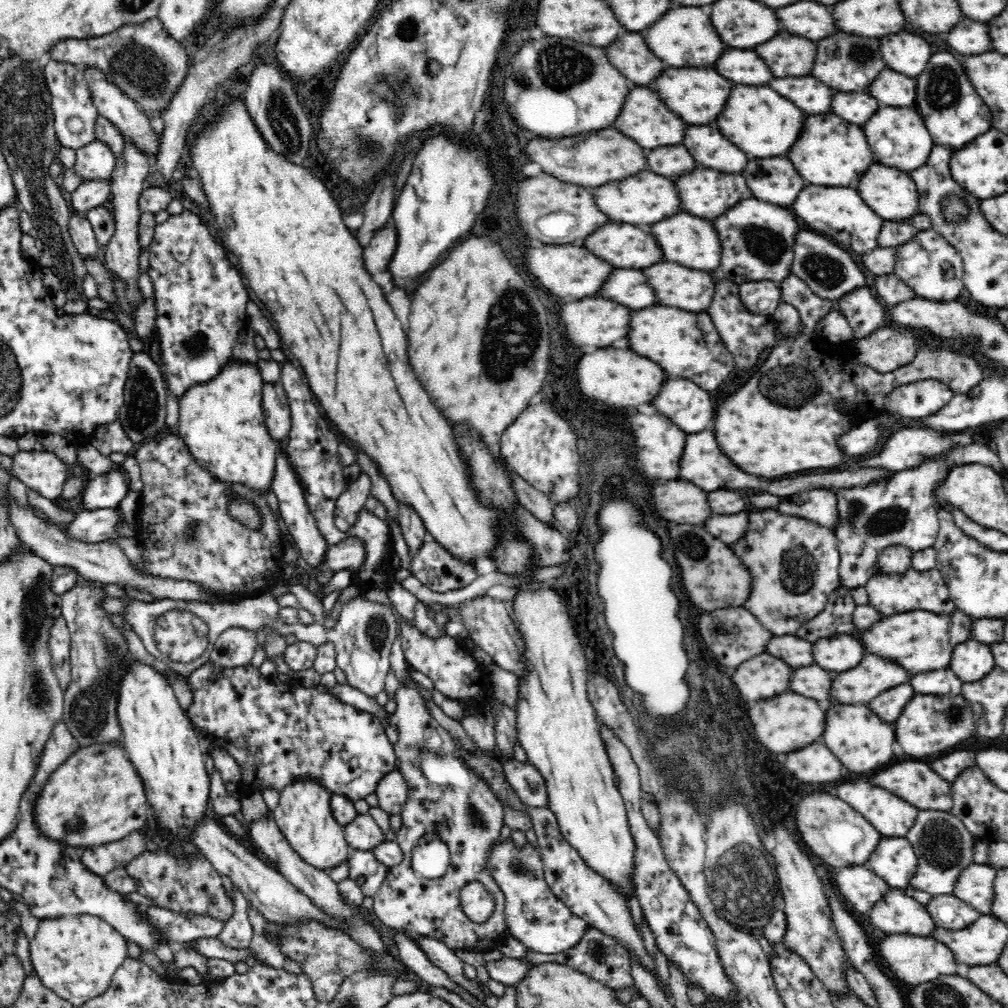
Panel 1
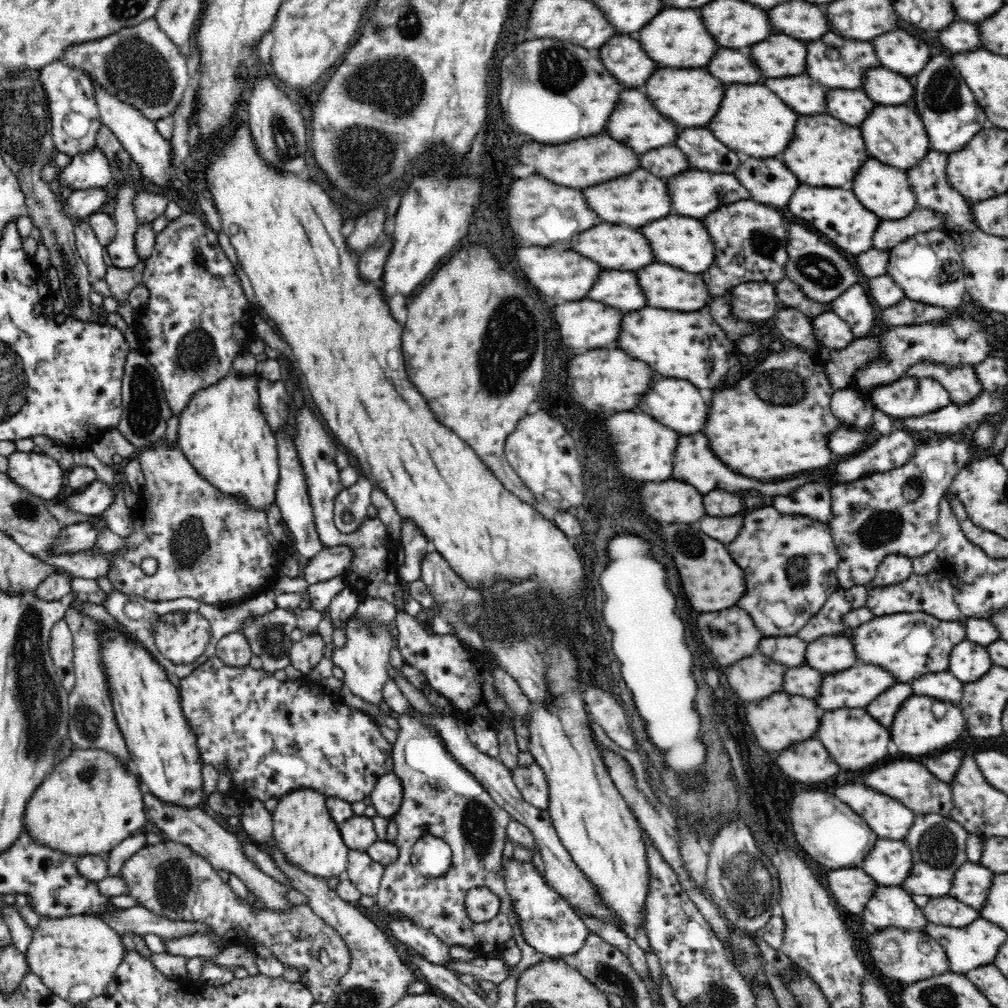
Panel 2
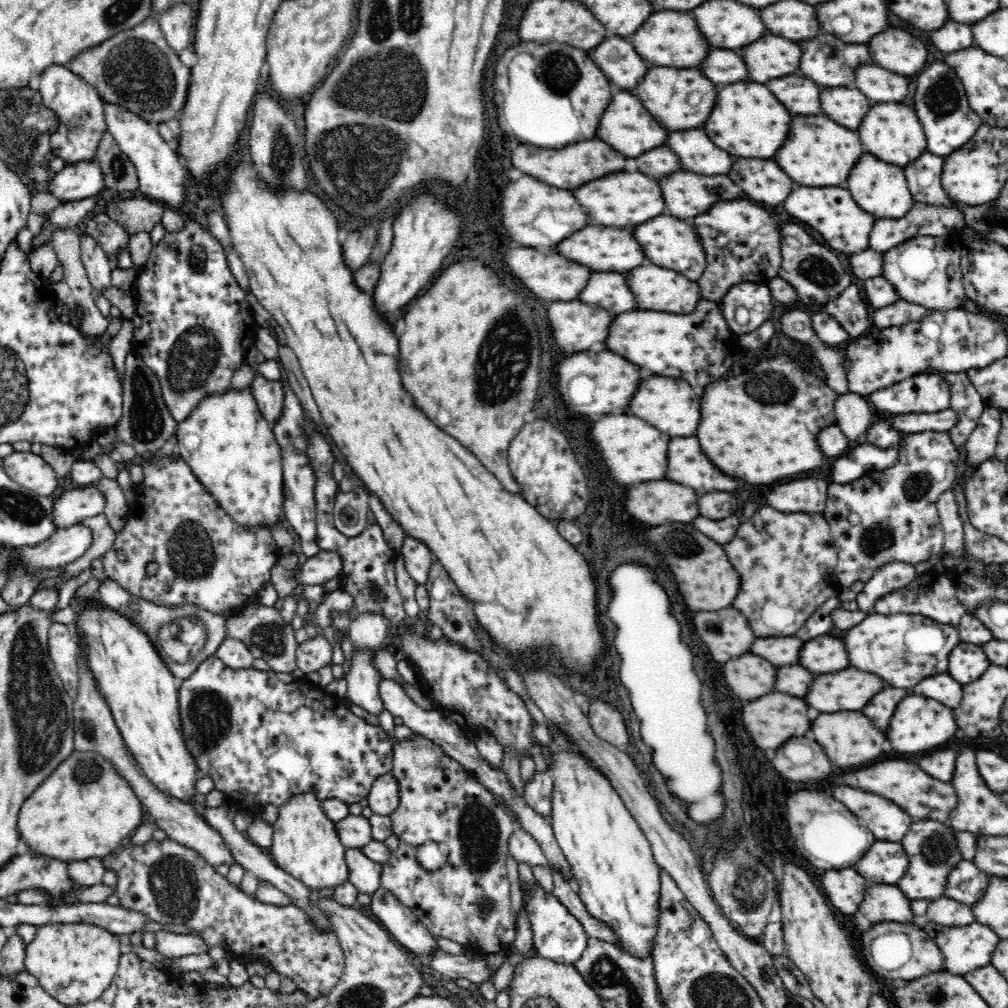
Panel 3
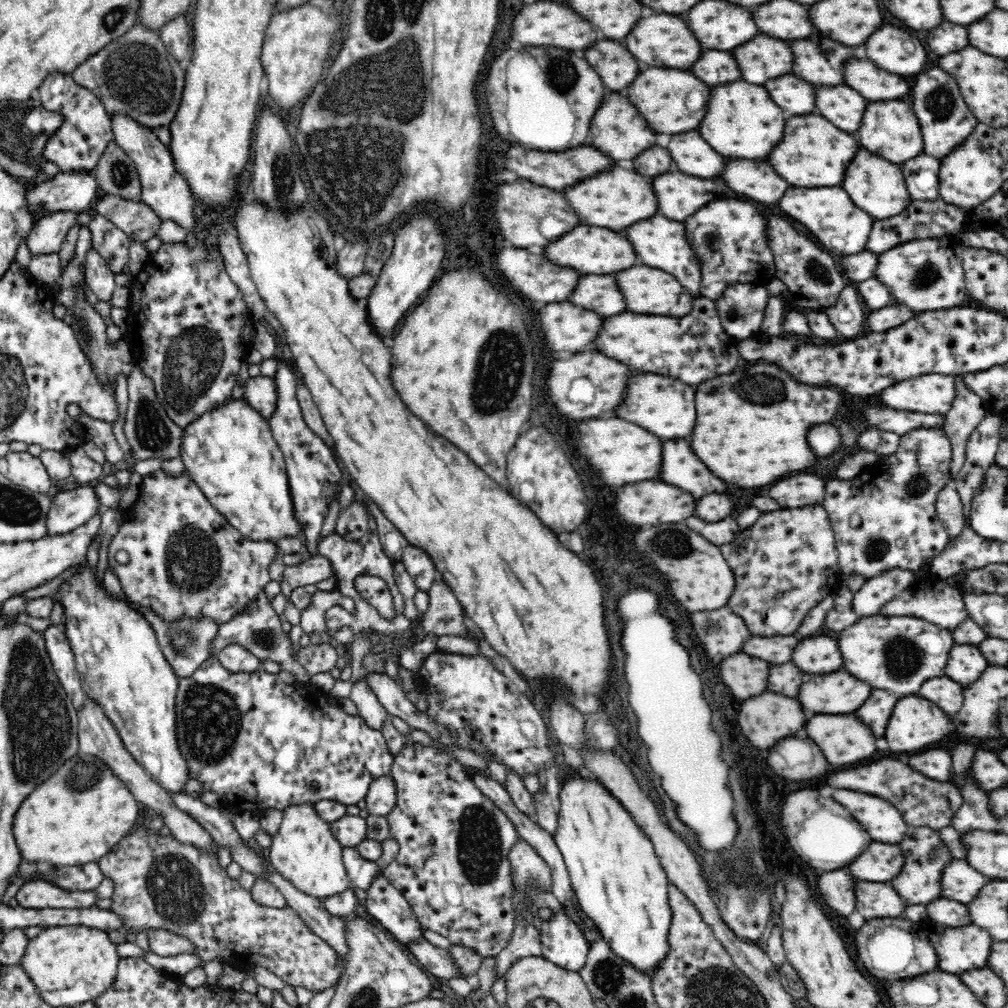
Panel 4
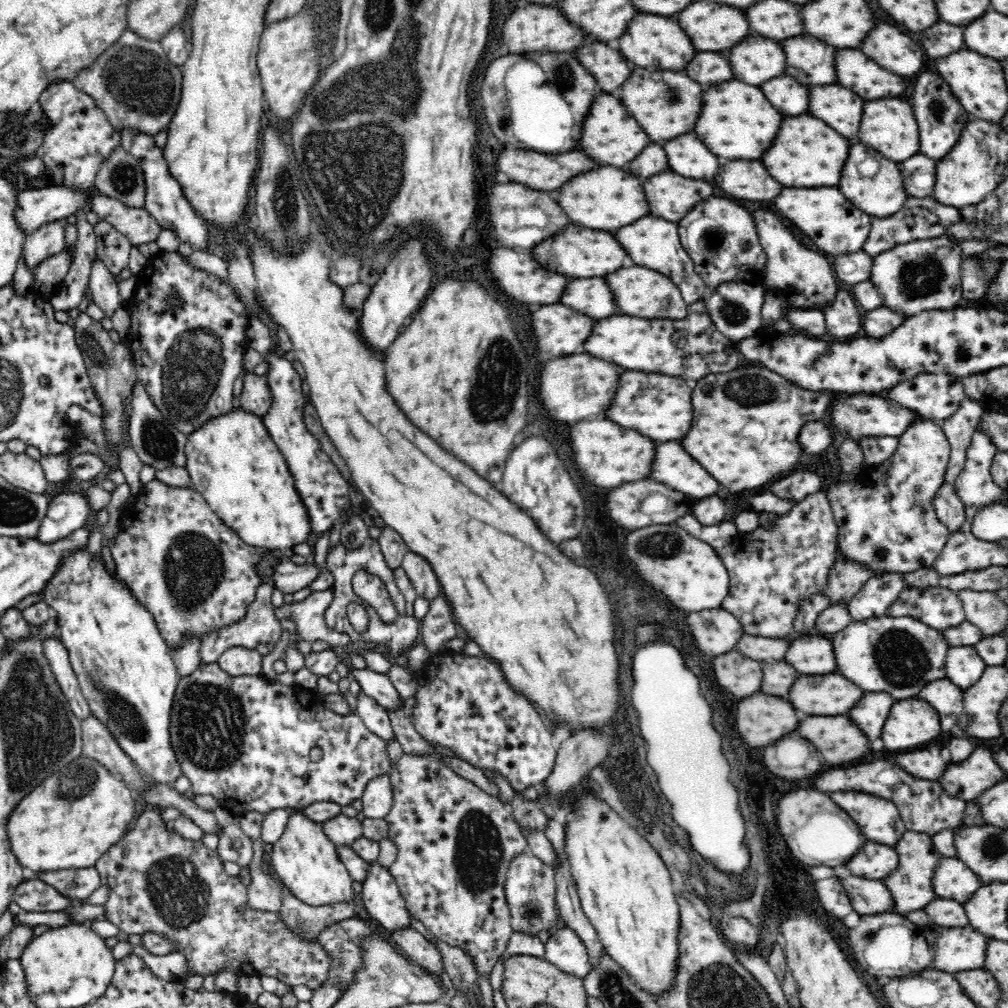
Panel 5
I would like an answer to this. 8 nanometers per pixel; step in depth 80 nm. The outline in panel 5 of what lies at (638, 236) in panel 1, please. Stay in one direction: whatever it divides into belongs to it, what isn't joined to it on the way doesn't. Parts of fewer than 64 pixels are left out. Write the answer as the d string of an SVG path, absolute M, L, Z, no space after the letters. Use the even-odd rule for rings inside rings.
M566 226L564 232L544 240L544 244L536 244L530 250L530 255L536 258L538 264L548 264L546 256L548 254L554 256L554 262L550 262L550 266L546 266L548 270L554 270L558 274L566 274L568 278L588 278L588 276L606 276L610 272L616 272L618 268L624 266L626 260L626 252L624 248L616 242L616 238L610 232L600 232L600 230L588 230L588 228L580 228L580 226Z

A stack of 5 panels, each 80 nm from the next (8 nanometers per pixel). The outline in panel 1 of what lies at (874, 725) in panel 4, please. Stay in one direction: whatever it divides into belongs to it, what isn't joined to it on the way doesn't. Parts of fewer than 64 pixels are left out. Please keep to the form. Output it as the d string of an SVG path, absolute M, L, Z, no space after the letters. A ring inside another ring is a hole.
M910 682L892 686L871 700L870 708L876 712L884 722L895 722L902 714L904 706L910 703L915 696L913 686Z

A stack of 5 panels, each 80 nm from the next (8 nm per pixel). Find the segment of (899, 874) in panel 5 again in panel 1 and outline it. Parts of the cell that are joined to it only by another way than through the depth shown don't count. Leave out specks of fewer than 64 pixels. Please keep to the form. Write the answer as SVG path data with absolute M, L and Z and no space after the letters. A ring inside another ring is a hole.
M923 810L917 814L906 838L918 859L916 872L907 886L931 895L952 895L958 874L973 863L972 850L976 840L973 834L949 811Z

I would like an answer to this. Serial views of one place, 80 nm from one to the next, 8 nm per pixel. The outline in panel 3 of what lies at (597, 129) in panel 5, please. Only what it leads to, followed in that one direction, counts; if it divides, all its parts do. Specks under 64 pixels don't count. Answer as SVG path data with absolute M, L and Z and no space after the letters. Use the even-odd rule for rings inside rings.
M620 92L620 94L612 96L612 100L610 100L603 116L598 120L596 128L598 130L596 130L594 136L604 140L606 144L610 144L614 150L618 150L626 158L636 158L636 156L644 154L646 150L662 146L666 136L668 136L668 132L644 110L638 96L628 94L628 92Z

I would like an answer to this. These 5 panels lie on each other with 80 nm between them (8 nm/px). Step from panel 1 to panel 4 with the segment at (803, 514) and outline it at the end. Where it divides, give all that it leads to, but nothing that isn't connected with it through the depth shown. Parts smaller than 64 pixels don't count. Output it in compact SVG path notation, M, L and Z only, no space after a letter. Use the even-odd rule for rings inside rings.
M798 474L774 484L768 490L768 496L772 496L782 509L816 504L824 500L826 483L814 474Z

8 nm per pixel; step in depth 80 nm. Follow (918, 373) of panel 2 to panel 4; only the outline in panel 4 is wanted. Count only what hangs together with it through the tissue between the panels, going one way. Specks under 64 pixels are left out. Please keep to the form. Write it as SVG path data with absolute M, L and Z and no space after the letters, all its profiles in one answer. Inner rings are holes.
M962 376L955 377L955 383L957 397L944 416L944 424L939 427L951 441L952 460L949 471L952 481L965 463L968 439L974 429L985 419L986 413L982 406L982 399L964 385Z

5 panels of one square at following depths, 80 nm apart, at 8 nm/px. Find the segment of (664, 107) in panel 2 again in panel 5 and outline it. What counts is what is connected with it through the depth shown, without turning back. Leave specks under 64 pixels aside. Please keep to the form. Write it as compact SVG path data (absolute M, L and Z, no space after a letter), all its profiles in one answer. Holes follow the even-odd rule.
M634 68L628 80L620 88L620 100L624 100L624 106L628 112L638 120L638 124L648 132L648 138L652 142L670 140L684 132L690 132L698 120L698 110L694 116L690 116L688 108L700 108L700 86L684 76L682 72L650 72L644 68Z

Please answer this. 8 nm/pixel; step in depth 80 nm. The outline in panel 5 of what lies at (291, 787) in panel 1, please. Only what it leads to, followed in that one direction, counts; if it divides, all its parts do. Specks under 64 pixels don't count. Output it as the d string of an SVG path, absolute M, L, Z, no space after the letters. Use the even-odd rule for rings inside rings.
M291 811L282 838L273 845L273 851L268 856L274 874L296 898L310 906L333 905L354 899L353 878L338 857L337 846L324 835L320 823L306 819L300 811Z

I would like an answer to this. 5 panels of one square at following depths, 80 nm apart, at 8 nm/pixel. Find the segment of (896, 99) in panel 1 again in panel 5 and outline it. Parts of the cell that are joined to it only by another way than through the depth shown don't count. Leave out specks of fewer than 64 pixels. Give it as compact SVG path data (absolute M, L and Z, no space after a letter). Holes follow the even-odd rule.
M838 50L836 54L838 82L866 100L892 98L904 92L900 76L880 68L860 50Z

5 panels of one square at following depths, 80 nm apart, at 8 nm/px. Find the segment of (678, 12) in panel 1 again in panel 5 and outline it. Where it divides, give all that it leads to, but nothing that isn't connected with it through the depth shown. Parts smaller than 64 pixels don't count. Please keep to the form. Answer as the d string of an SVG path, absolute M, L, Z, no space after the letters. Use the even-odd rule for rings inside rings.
M638 14L634 16L632 24L628 26L628 32L620 36L620 52L626 60L638 64L640 68L656 66L664 70L682 70L696 54L692 42L682 32L682 28L664 16L652 16L652 14Z

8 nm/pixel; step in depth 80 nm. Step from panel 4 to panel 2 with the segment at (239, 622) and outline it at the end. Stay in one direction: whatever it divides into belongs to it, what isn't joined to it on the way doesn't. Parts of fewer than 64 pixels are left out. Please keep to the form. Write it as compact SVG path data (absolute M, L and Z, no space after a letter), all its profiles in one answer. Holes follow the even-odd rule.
M273 607L264 615L246 618L237 631L245 636L253 654L261 658L265 671L274 673L291 665L291 633L297 628L294 615L293 610Z

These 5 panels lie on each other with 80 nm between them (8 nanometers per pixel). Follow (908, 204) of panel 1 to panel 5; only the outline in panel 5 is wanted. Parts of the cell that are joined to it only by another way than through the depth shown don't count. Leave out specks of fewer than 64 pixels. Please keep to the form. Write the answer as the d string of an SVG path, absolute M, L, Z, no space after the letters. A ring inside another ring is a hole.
M852 144L852 148L848 152L848 160L844 164L844 172L842 172L842 178L840 178L838 188L862 212L868 213L872 218L885 218L894 214L894 212L898 212L902 208L906 196L909 194L906 193L906 189L904 188L902 174L898 170L898 164L892 160L888 160L888 158L882 158L880 156L880 160L882 160L880 163L884 166L884 170L881 170L881 172L884 172L884 182L882 184L876 184L876 180L870 180L870 178L862 178L858 174L858 162L864 158L864 154L870 154L864 144Z

